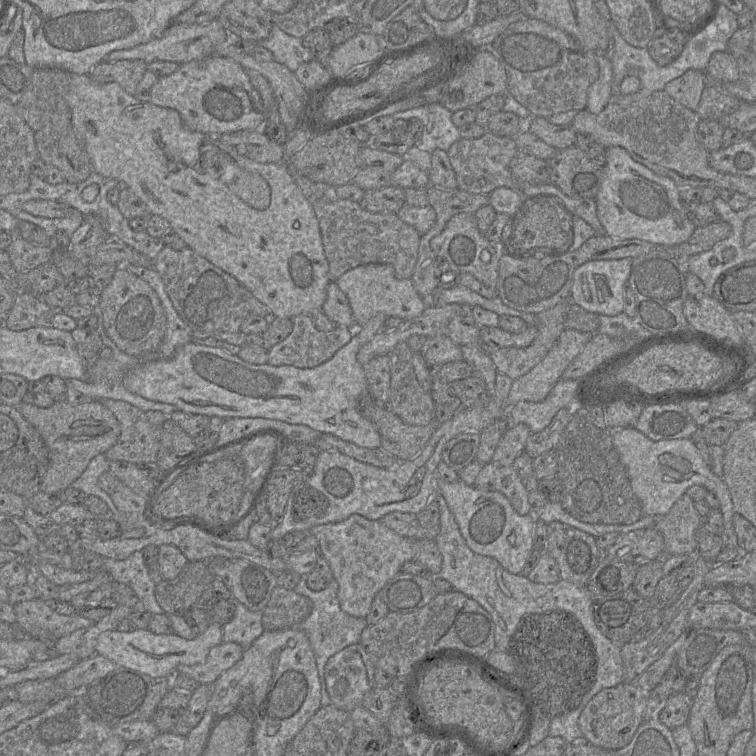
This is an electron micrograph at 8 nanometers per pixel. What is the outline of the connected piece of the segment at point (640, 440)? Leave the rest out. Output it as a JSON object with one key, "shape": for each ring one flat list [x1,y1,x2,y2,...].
{"shape":[[634,427,613,431,614,446,627,472,632,490,637,496,644,516,663,516,675,502,694,485,705,487,719,501,723,517,722,542,725,548,738,548,733,527,734,506,730,491,721,477,715,475,709,464,701,457,692,439,652,441]]}

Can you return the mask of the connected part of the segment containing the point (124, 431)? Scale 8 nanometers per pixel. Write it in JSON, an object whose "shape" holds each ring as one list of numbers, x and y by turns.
{"shape":[[107,398,101,403,115,415,120,425,116,444,105,452,109,462,127,461,137,465,156,462,162,426,151,424,146,412,126,401]]}

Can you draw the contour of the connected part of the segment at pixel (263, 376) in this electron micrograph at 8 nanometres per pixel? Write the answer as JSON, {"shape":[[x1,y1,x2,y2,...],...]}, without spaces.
{"shape":[[378,314,366,324,355,329,350,342,340,348,331,359,314,368,297,368,291,365,274,366,269,363,252,364,238,355,211,346,186,343,166,359,143,361,129,370,124,378,124,387,148,400,172,404,180,411,220,418,261,417,280,420,289,424,306,425,322,433,329,433,360,447,379,448,381,437,374,425,359,411,361,398,370,395,363,366,357,360,360,348,370,341,387,320,384,314]]}

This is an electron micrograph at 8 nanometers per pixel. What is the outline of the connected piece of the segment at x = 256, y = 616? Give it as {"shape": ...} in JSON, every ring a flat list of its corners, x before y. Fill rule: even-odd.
{"shape":[[235,601,234,617,222,627,222,641,239,644,244,650,263,633,263,611,251,611]]}

